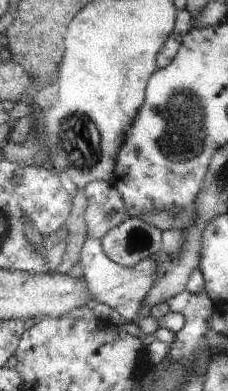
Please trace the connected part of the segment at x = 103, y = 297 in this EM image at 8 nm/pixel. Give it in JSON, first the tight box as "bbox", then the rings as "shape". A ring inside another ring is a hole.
{"bbox":[80,237,161,322],"shape":[[[87,237],[80,251],[80,261],[84,264],[84,279],[86,290],[92,295],[92,303],[101,302],[109,307],[125,321],[134,322],[139,309],[144,305],[144,299],[148,295],[150,287],[156,276],[161,271],[161,263],[155,257],[145,259],[133,267],[125,267],[111,261],[102,250],[102,241],[99,238]]]}

